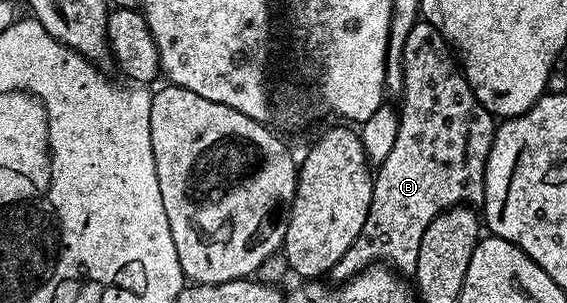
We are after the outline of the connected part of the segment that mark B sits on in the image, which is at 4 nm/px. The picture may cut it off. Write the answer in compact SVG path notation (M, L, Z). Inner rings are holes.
M419 21L410 30L404 49L402 99L404 108L401 106L398 111L398 141L394 141L390 157L386 157L386 161L382 161L375 172L366 225L362 225L362 233L358 233L354 245L342 253L338 265L332 267L331 278L336 278L333 280L347 281L358 272L383 263L400 273L415 272L422 235L440 212L457 205L480 205L484 202L486 161L490 157L498 123L480 104L478 97L474 97L461 64L439 27Z

